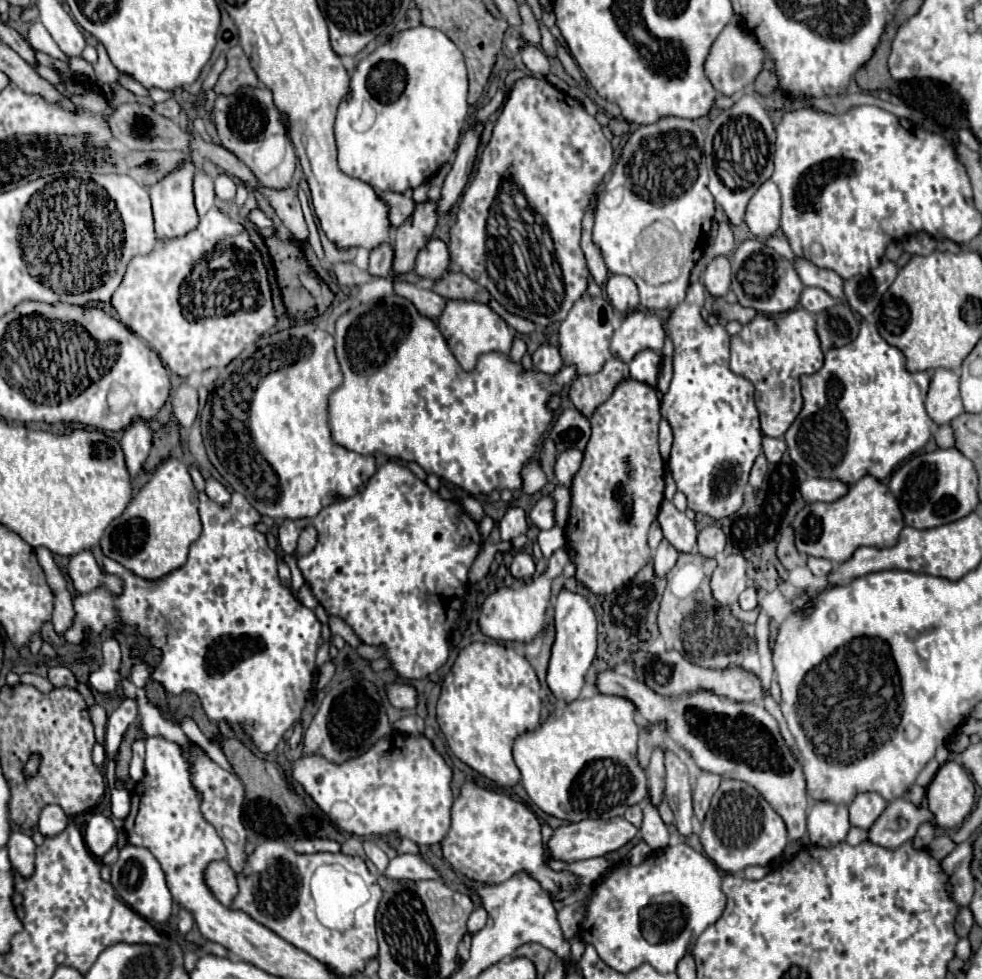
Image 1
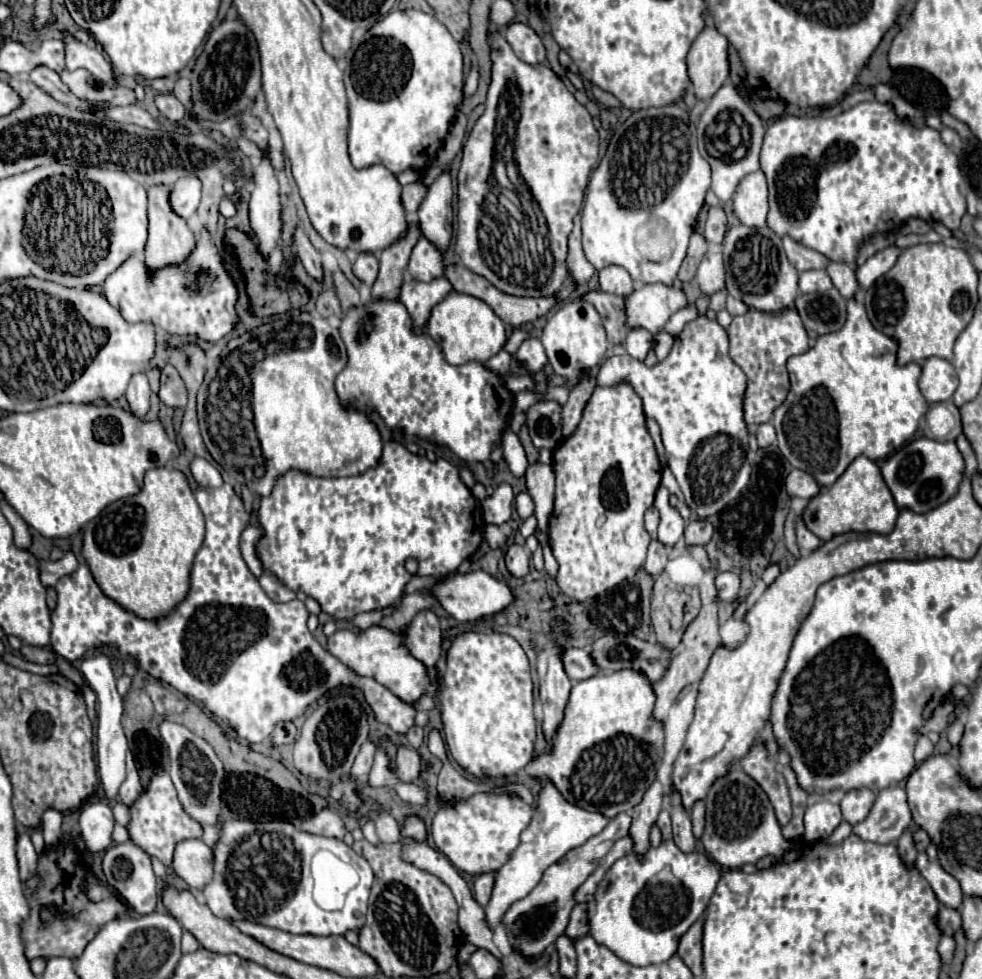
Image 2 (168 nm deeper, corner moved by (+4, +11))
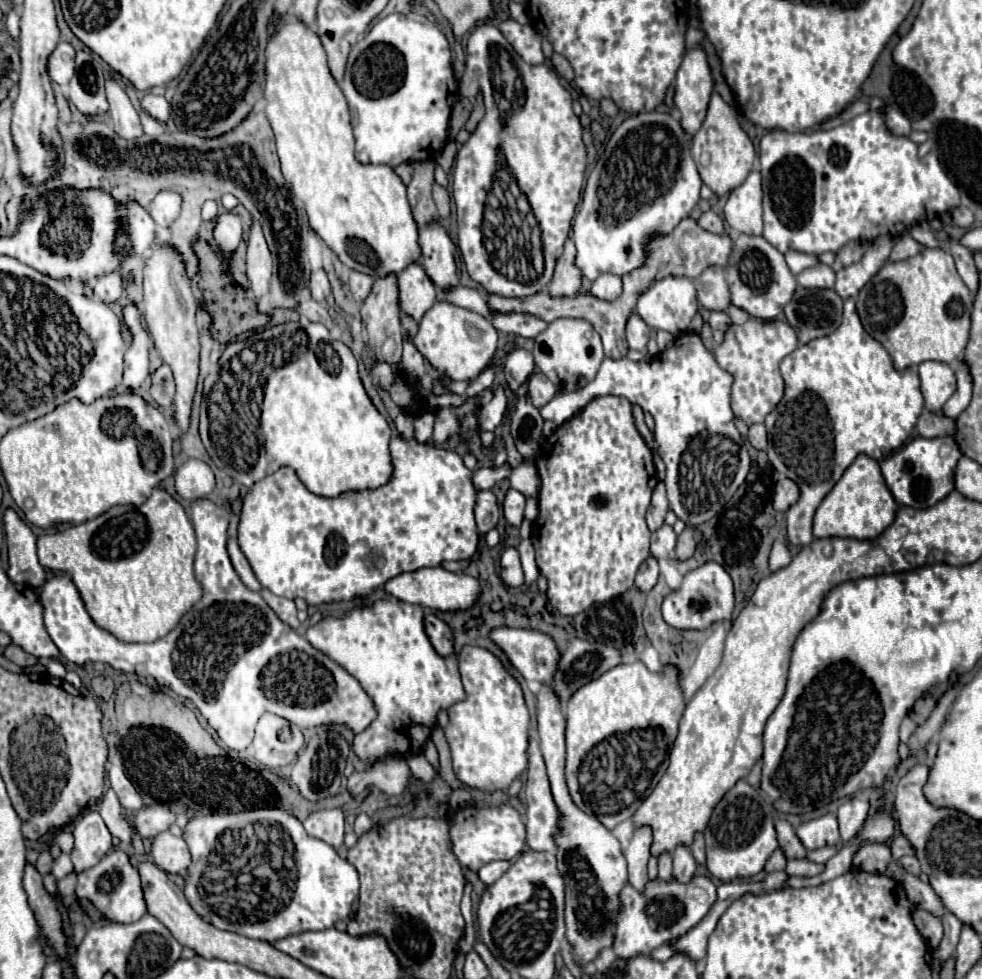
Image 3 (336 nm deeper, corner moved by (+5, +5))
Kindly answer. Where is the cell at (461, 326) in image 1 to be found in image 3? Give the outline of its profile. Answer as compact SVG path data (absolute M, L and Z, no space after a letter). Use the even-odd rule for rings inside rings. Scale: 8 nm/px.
M437 301L429 311L425 311L413 337L413 345L433 369L451 381L473 381L497 349L497 331L485 317L453 303Z

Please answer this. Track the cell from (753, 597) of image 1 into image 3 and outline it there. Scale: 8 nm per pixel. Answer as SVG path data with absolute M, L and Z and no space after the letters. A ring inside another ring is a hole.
M705 561L693 571L687 571L679 589L671 591L661 605L663 619L675 629L707 629L715 621L729 621L733 615L733 581L729 573L715 561Z

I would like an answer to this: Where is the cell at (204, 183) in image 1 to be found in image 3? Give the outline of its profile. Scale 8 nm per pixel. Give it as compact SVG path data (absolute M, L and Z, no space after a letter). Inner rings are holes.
M171 191L157 193L157 197L151 201L149 207L149 215L159 227L171 227L179 211L181 211L181 197Z

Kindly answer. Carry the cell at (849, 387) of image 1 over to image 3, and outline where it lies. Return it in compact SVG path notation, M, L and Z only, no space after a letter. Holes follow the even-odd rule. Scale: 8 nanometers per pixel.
M855 299L845 301L843 321L829 337L819 337L817 341L809 341L809 345L799 345L781 361L781 375L785 381L785 395L777 409L773 409L765 419L769 433L767 457L773 469L799 485L801 497L787 509L785 515L789 541L797 547L803 547L813 541L811 521L815 509L839 481L843 471L853 463L853 459L859 453L865 453L881 461L909 439L917 417L923 411L923 395L919 391L919 375L911 369L897 371L885 347L865 333L855 311Z

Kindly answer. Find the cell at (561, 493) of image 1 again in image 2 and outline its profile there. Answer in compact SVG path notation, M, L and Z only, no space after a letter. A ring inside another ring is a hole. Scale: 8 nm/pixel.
M544 463L530 465L526 471L526 485L536 505L534 515L538 519L538 529L542 533L548 533L548 519L554 511L554 469L552 465L544 465Z

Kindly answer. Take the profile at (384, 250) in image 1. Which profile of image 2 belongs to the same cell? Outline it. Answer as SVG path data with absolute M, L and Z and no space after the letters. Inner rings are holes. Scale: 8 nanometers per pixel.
M360 253L354 263L354 273L368 285L372 285L378 277L378 259L374 253Z

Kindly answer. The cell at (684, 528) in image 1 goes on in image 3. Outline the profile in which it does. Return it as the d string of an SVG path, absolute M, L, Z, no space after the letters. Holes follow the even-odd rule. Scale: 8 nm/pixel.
M663 525L655 533L651 533L651 557L661 559L661 557L671 557L675 549L677 535L673 533L671 525Z

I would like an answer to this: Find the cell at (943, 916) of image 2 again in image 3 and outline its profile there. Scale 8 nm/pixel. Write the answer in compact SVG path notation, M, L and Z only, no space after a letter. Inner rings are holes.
M915 909L913 921L915 921L915 927L921 933L921 937L927 941L927 945L929 947L937 947L941 937L943 937L941 921L937 917L933 917L931 913L923 911L923 909Z

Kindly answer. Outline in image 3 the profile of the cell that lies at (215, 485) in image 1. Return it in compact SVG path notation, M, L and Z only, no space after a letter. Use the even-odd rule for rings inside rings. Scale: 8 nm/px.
M189 459L175 471L175 489L183 499L209 497L215 489L215 475L211 467L199 459Z

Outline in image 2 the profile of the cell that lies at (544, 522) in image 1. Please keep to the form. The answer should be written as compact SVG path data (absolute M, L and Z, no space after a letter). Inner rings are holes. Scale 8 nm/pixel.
M530 493L516 495L516 509L518 509L518 515L522 519L528 519L530 515L534 515L534 501L532 501Z

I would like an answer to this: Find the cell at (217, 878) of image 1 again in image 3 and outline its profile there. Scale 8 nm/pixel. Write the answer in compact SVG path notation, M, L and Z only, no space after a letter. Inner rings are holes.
M169 831L157 833L157 837L153 837L151 857L153 857L153 863L157 867L161 867L167 873L181 875L181 877L187 875L187 867L191 863L187 843Z

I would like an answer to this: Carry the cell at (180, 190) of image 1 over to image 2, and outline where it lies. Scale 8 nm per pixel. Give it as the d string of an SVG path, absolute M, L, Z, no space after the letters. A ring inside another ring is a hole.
M154 185L146 187L148 191L148 243L146 243L146 265L150 269L168 265L168 263L180 263L188 257L188 253L194 249L194 233L190 231L186 219L182 219L172 207L170 207L170 187L168 185Z

